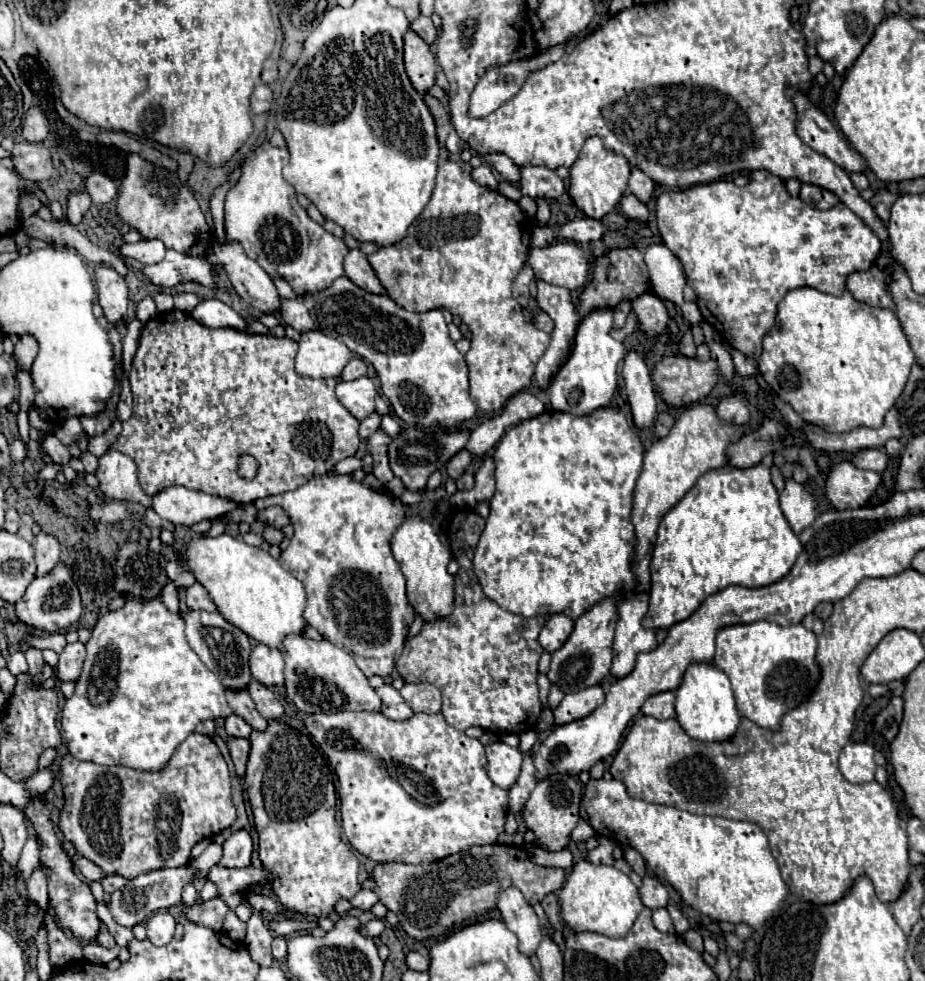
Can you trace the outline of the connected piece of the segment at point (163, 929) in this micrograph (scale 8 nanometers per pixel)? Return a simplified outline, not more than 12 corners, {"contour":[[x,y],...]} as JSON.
{"contour":[[167,910],[147,918],[147,940],[165,946],[175,934],[175,918]]}

